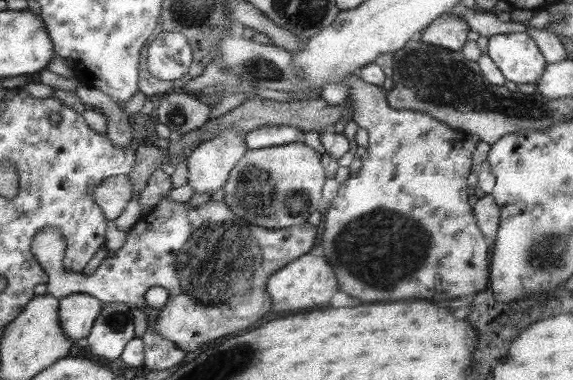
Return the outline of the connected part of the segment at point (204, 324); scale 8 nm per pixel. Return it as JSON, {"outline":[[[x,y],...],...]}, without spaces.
{"outline":[[[166,194],[159,199],[147,216],[135,221],[127,229],[123,245],[111,258],[105,258],[93,275],[87,276],[66,269],[64,259],[68,244],[62,231],[56,227],[41,230],[32,243],[32,250],[50,277],[47,284],[49,294],[58,298],[85,292],[96,296],[103,304],[121,302],[127,307],[137,307],[142,311],[145,291],[153,286],[162,287],[167,291],[168,298],[159,309],[157,321],[147,326],[151,326],[157,335],[172,341],[184,353],[189,353],[207,341],[219,339],[239,329],[247,329],[251,323],[261,319],[271,309],[271,296],[265,287],[267,278],[290,261],[309,253],[315,243],[316,226],[302,223],[271,230],[247,223],[241,225],[237,215],[223,201],[209,201],[191,209],[188,203],[175,203],[171,199],[163,199],[165,196]]]}

